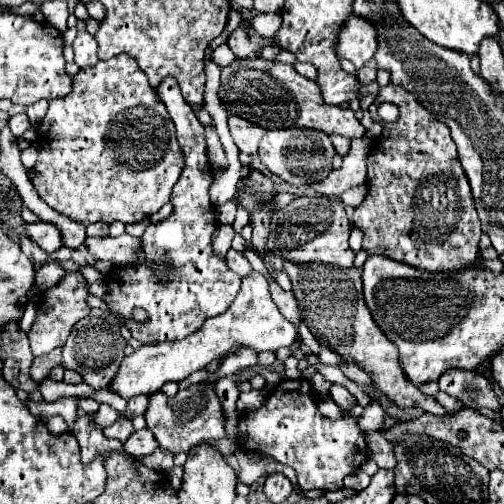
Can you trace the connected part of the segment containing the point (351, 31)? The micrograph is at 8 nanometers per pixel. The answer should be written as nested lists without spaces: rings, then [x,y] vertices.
[[[351,16],[343,22],[337,42],[335,42],[335,52],[339,58],[345,58],[355,64],[357,70],[365,66],[377,50],[377,34],[371,22],[359,16]]]

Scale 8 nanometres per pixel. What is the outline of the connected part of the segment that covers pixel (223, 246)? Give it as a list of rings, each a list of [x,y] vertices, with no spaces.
[[[217,226],[215,234],[213,234],[213,250],[217,256],[225,258],[227,250],[231,248],[231,240],[235,236],[235,230],[233,226]]]

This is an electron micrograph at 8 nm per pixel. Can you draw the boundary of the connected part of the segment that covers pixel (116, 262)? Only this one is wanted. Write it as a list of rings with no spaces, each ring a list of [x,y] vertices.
[[[121,234],[117,238],[87,236],[85,246],[97,260],[109,260],[109,262],[113,262],[113,266],[131,266],[133,258],[139,256],[139,252],[141,252],[139,238],[133,238],[129,234]]]

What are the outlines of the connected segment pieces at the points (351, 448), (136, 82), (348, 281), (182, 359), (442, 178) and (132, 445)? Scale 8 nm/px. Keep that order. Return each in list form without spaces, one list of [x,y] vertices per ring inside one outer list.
[[[303,378],[283,380],[261,408],[245,412],[239,422],[237,444],[291,466],[303,490],[343,486],[343,478],[359,470],[367,460],[365,432],[357,426],[357,418],[329,420],[321,416],[311,384]]]
[[[127,54],[87,66],[73,76],[71,94],[49,102],[49,112],[37,132],[41,148],[39,160],[33,166],[33,186],[43,202],[83,226],[93,222],[111,224],[115,220],[133,224],[153,216],[169,202],[171,190],[183,170],[183,152],[179,150],[171,116],[157,92],[151,90],[143,70]]]
[[[285,262],[283,270],[289,274],[293,282],[293,292],[299,302],[301,314],[313,336],[321,346],[331,348],[337,352],[345,362],[357,364],[365,370],[381,394],[389,398],[399,408],[421,408],[423,412],[443,416],[445,408],[431,396],[425,396],[419,388],[407,382],[399,362],[395,344],[385,338],[385,334],[375,326],[361,292],[361,270],[359,268],[337,268],[337,266],[323,266],[323,264],[289,264]]]
[[[253,272],[247,278],[243,278],[241,290],[233,300],[233,304],[229,306],[229,310],[221,316],[209,318],[203,324],[203,328],[197,330],[195,334],[177,342],[145,344],[139,350],[135,350],[131,356],[125,356],[111,382],[111,390],[125,400],[139,394],[153,394],[161,390],[165,382],[171,382],[171,380],[181,382],[189,374],[205,368],[209,362],[223,358],[229,350],[237,346],[253,348],[257,352],[263,352],[263,350],[275,352],[283,346],[291,346],[295,338],[297,338],[295,326],[279,312],[279,308],[271,300],[267,280],[259,272]]]
[[[403,96],[397,122],[381,124],[383,134],[379,138],[379,150],[371,152],[367,158],[369,194],[351,216],[351,224],[363,230],[363,250],[367,254],[381,254],[427,272],[455,272],[475,264],[483,232],[467,176],[457,158],[457,146],[447,126],[429,114],[413,96]]]
[[[143,428],[143,430],[137,430],[131,434],[131,438],[123,444],[125,452],[133,458],[141,458],[141,456],[147,456],[151,452],[155,452],[159,448],[159,442],[155,440],[155,436],[151,434],[151,430]]]

